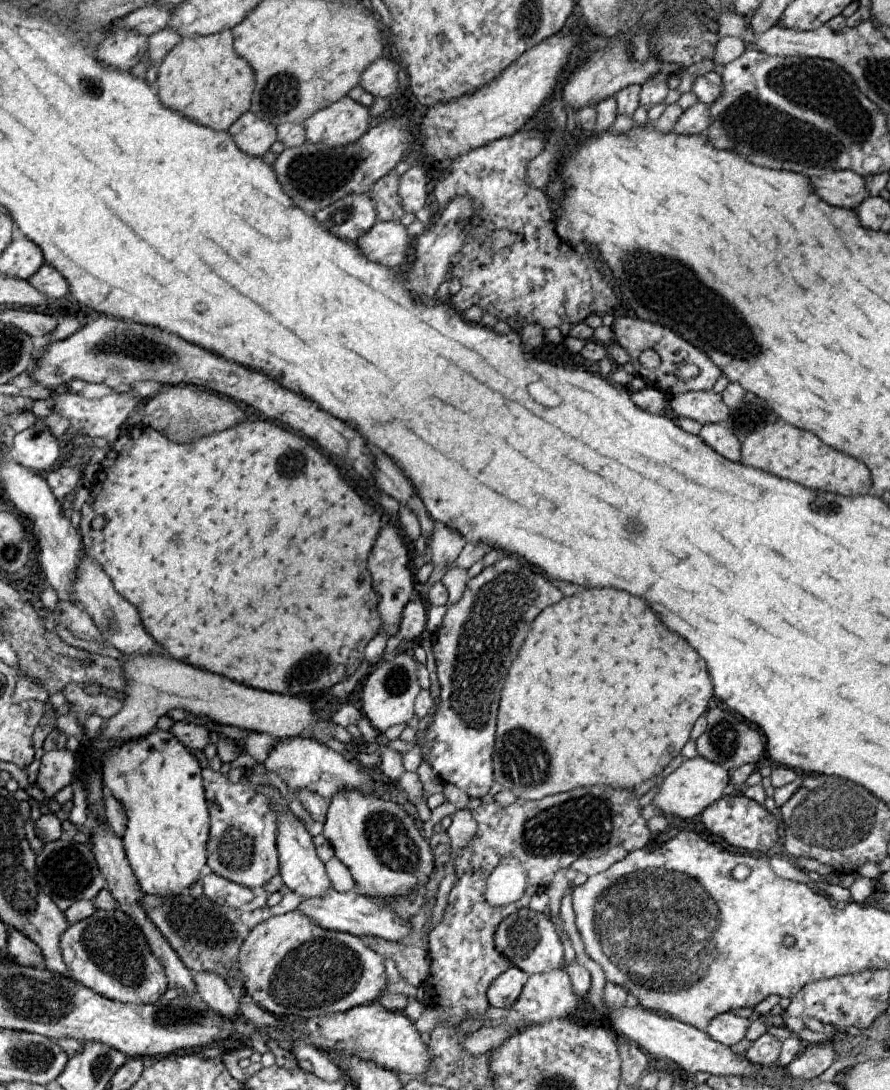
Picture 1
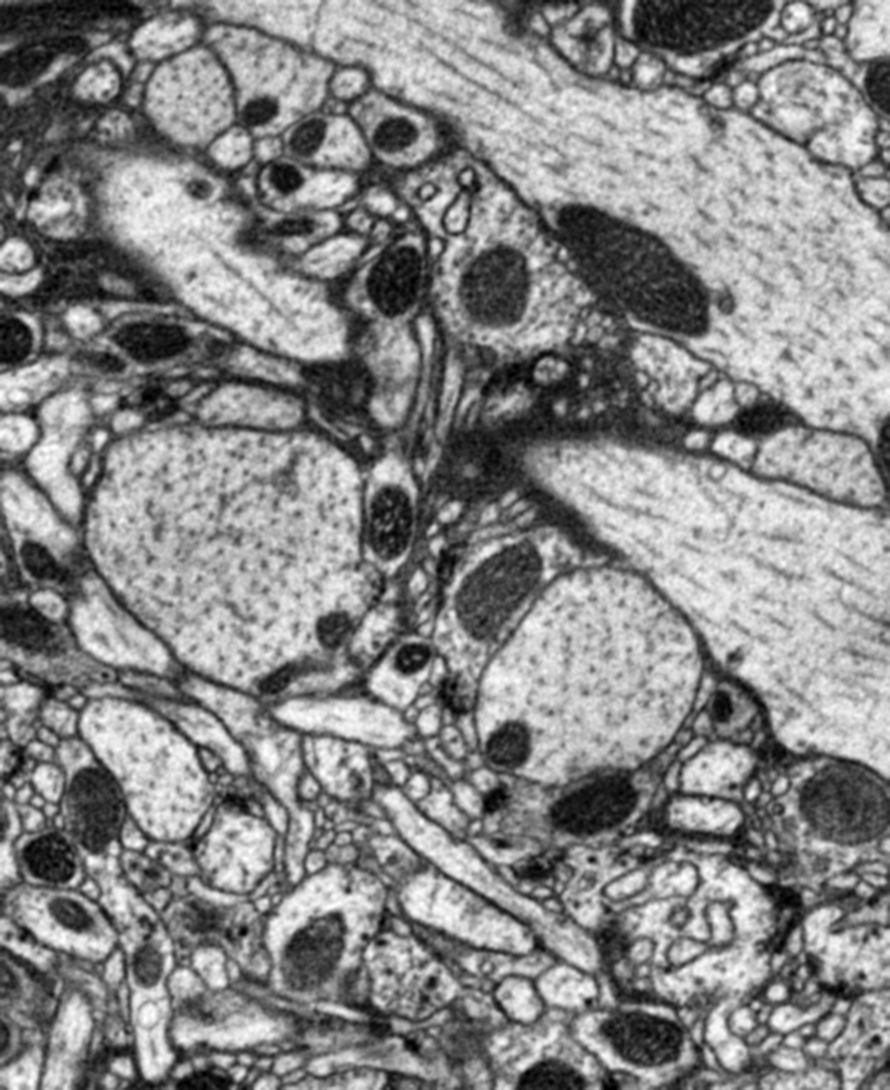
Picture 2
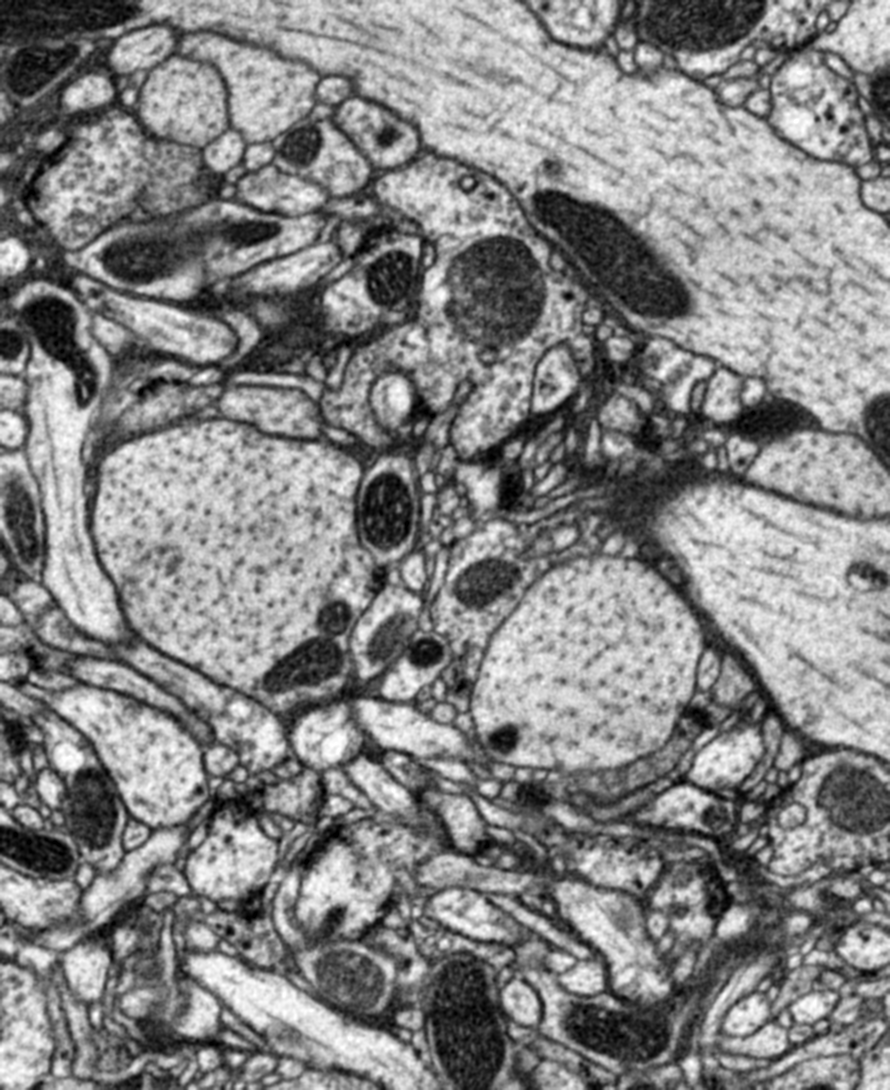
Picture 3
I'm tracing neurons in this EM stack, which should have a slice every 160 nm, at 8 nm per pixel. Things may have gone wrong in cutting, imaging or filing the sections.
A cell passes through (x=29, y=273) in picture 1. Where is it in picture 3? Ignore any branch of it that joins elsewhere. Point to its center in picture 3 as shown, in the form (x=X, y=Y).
(x=11, y=257)

